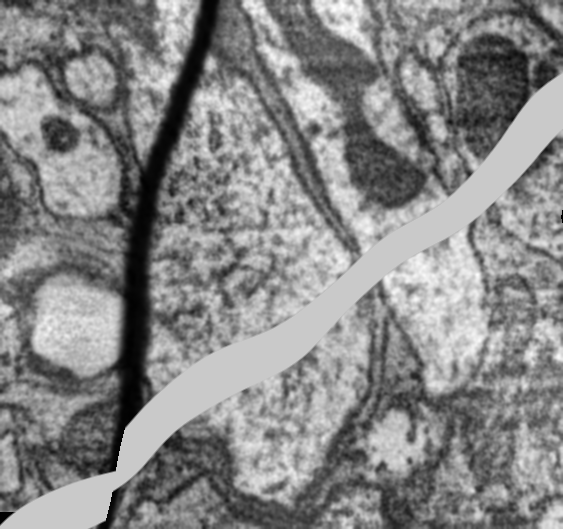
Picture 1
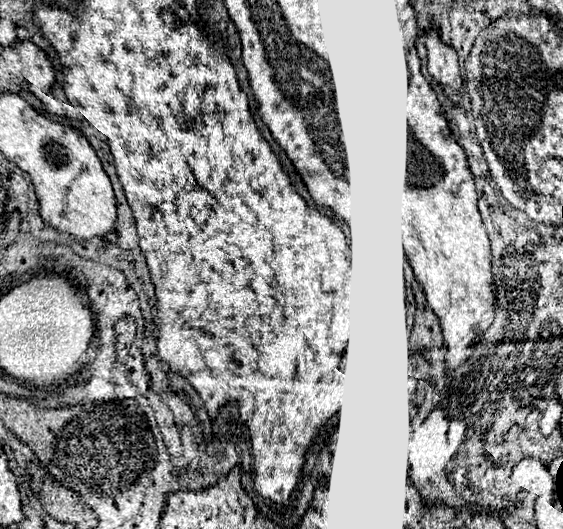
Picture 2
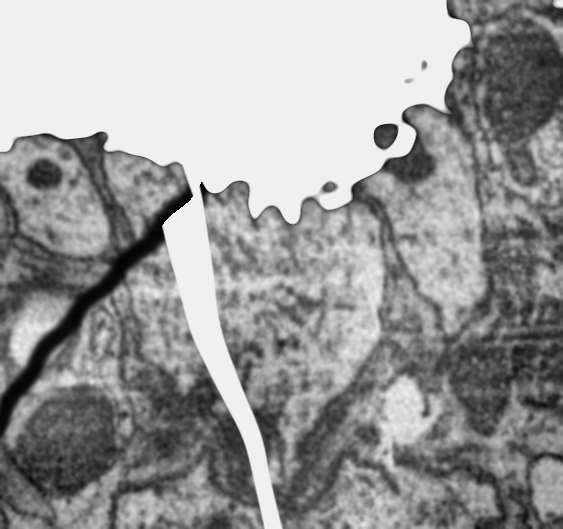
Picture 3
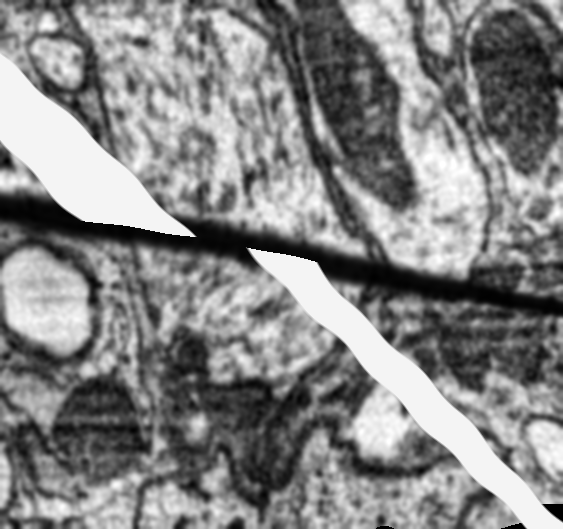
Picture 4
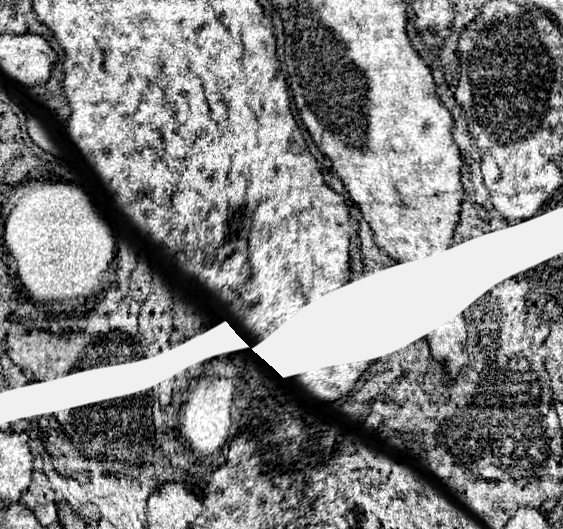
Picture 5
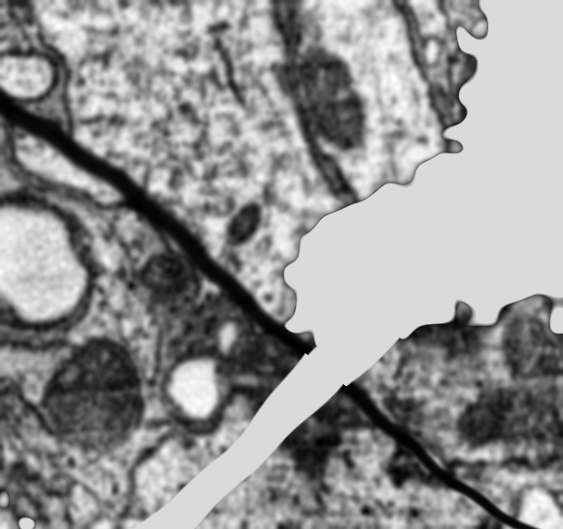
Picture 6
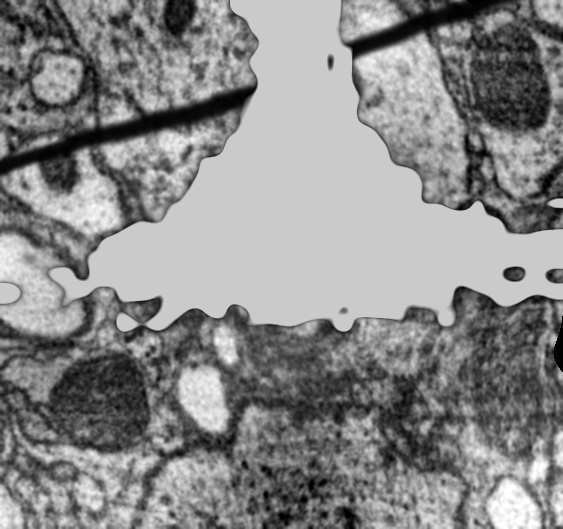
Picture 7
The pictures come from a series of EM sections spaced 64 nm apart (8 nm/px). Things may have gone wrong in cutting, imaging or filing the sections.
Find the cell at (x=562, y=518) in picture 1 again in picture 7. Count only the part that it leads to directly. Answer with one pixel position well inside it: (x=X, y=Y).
(x=514, y=513)

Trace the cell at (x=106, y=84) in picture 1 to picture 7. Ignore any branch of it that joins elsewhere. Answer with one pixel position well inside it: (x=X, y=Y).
(x=56, y=79)

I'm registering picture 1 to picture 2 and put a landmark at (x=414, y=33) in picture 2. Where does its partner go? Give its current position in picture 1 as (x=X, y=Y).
(x=380, y=29)

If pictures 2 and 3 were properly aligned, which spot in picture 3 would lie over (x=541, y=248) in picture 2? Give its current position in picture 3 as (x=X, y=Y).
(x=541, y=236)

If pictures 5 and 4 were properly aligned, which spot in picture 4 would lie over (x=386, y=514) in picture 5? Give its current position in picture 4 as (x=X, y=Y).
(x=332, y=528)

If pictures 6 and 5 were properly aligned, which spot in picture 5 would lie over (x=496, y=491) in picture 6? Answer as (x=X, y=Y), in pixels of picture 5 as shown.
(x=476, y=499)

